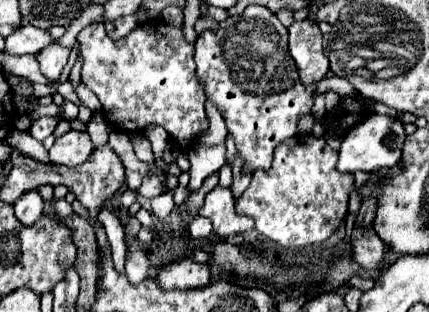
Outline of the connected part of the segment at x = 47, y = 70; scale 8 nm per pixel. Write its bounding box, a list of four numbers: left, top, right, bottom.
[37,44,71,82]

